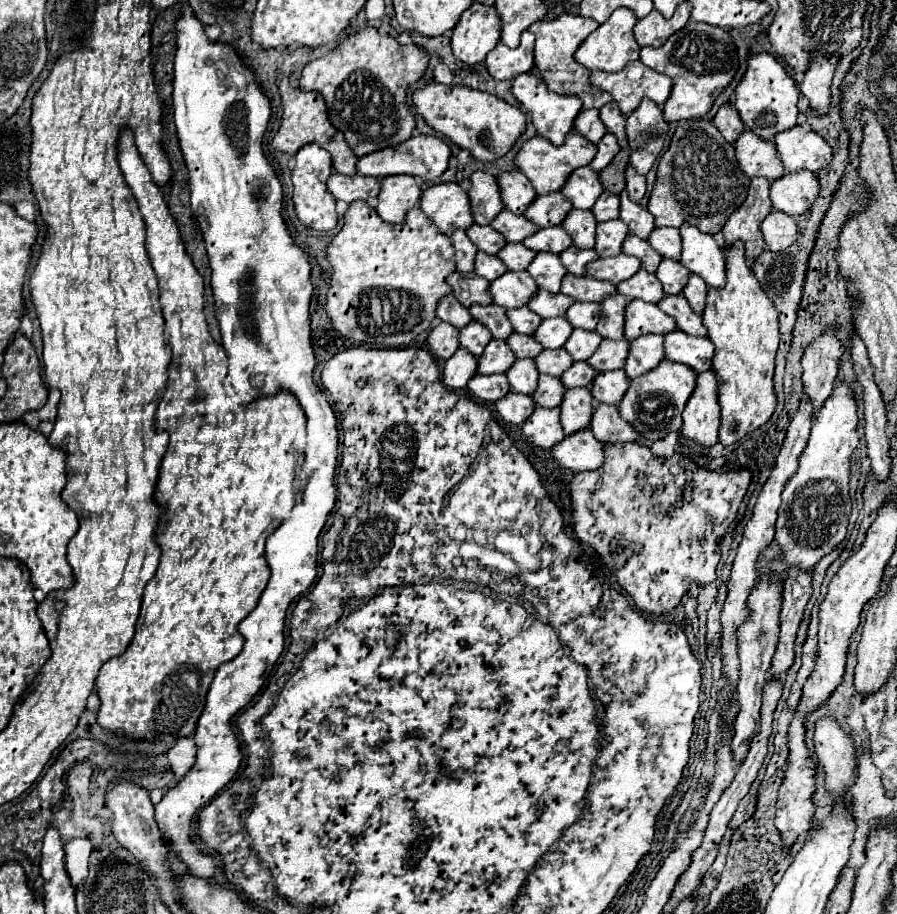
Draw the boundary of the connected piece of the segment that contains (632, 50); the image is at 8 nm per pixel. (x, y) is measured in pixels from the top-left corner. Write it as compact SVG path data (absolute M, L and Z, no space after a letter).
M618 8L612 12L612 16L600 24L598 30L594 30L584 42L582 46L578 48L576 52L576 60L588 68L588 70L604 70L604 72L618 72L622 70L628 62L632 60L638 60L638 52L640 52L640 46L634 38L634 26L638 22L638 16L628 10L628 8Z

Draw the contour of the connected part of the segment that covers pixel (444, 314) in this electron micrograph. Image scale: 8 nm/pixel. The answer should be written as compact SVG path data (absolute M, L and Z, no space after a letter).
M448 294L446 298L440 300L436 314L438 314L438 318L440 318L442 322L448 322L448 324L456 326L458 330L472 322L472 316L470 316L468 308L464 308L452 294Z

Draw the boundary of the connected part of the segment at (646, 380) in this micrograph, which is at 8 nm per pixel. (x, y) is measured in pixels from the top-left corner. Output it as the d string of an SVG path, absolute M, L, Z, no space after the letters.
M664 360L658 368L654 368L646 376L632 380L628 392L618 404L622 418L628 420L634 426L634 430L644 436L646 444L664 438L668 432L678 432L682 428L682 410L690 394L694 392L696 378L698 374L690 372L690 368L686 368L684 364Z

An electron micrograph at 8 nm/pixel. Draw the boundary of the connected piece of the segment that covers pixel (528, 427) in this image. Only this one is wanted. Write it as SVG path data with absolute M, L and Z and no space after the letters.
M538 406L534 410L534 414L524 422L522 432L524 432L526 440L532 442L534 446L550 450L560 440L564 440L564 430L562 430L562 424L560 424L558 408L548 410L548 408Z

